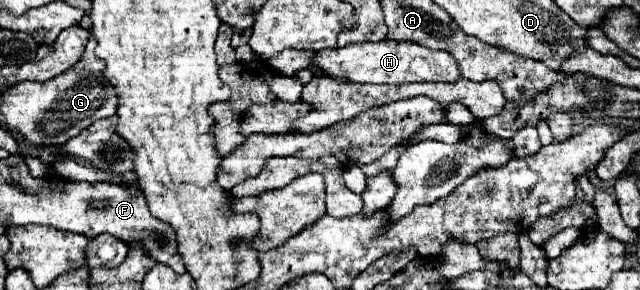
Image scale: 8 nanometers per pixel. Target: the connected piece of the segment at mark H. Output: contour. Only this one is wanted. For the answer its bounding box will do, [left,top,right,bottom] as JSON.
[314,41,460,83]

